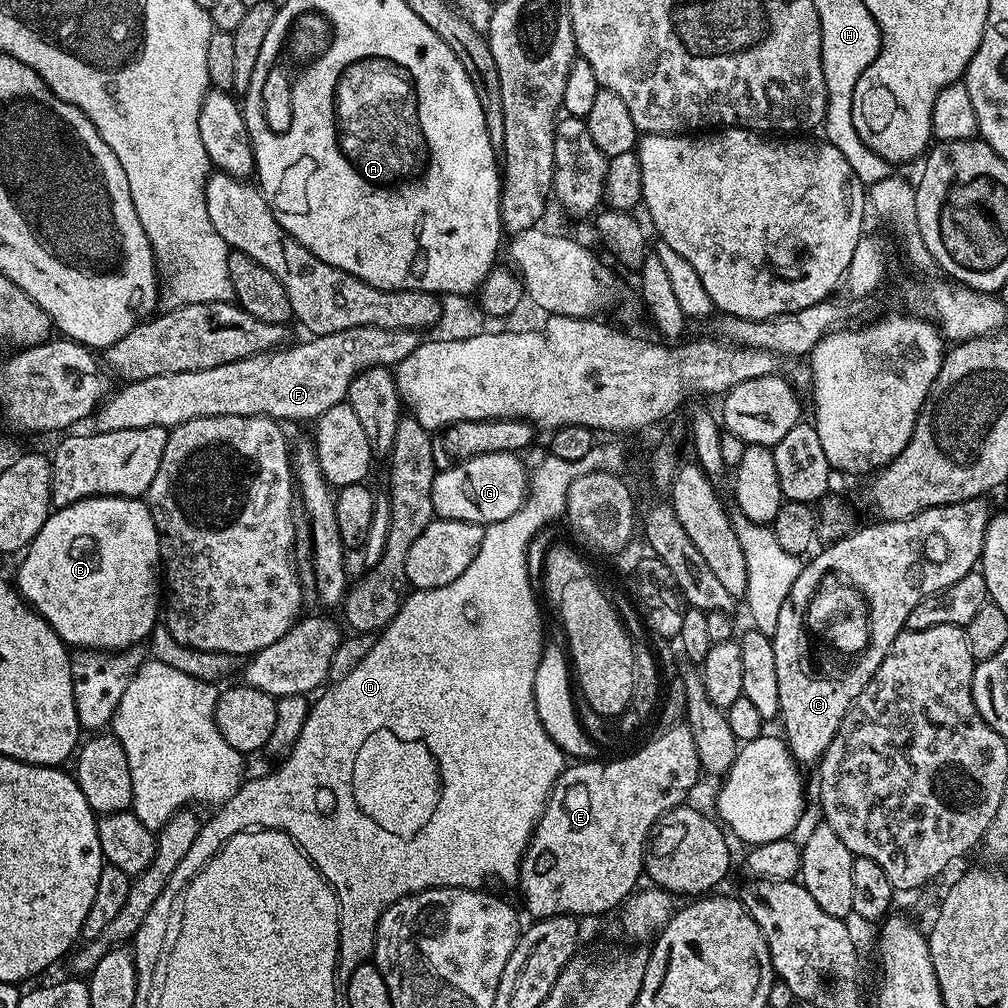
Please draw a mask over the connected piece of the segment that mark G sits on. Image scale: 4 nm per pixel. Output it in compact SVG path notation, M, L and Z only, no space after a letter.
M514 452L482 454L482 458L470 458L453 468L437 471L432 487L433 513L441 520L461 520L485 526L508 520L529 499L529 477L530 472L525 468L523 459Z

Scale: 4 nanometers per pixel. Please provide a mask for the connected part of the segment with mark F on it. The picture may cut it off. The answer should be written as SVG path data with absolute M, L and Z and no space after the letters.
M354 326L350 330L304 339L308 340L293 348L260 352L210 370L158 374L154 378L125 383L120 386L124 388L117 387L96 409L95 431L138 430L146 426L171 430L182 422L207 416L268 416L277 422L315 422L330 406L345 403L350 382L354 382L359 372L401 364L422 342L420 332L378 326Z

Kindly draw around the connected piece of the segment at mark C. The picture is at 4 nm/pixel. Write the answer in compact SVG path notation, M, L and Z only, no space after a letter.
M980 497L974 500L963 500L957 504L942 504L938 508L927 508L925 512L919 512L905 520L880 520L875 522L876 524L866 525L865 528L858 529L859 527L857 527L855 530L849 531L848 535L841 536L839 540L831 541L827 546L824 546L820 553L817 551L801 567L794 586L790 586L790 594L786 594L786 602L782 602L782 610L778 610L778 626L771 636L774 646L774 667L778 673L778 702L780 703L778 720L779 723L784 723L782 736L788 749L792 751L792 759L796 761L797 765L819 765L820 759L824 757L825 750L830 746L830 742L842 722L842 718L850 710L850 706L858 698L858 694L862 694L862 690L870 682L870 678L874 678L878 666L882 666L882 658L886 658L894 638L898 638L898 634L905 631L910 618L910 610L914 610L914 606L918 606L918 602L922 602L926 597L932 596L944 588L949 588L950 585L958 582L967 572L973 571L979 565L986 526L992 515L992 509L990 509L988 502L987 497Z

